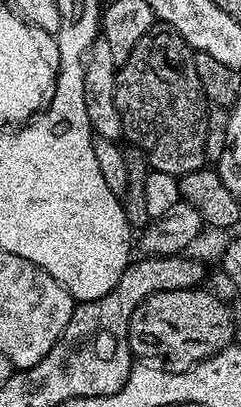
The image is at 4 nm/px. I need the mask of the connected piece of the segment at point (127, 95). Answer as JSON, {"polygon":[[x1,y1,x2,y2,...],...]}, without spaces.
{"polygon":[[165,25,155,26,150,32,138,41,137,46,130,53,129,59,124,61,117,70,115,83,115,107,118,108,118,113,122,116,123,138,131,146,143,151,148,160,148,164,152,169,164,171,167,174,172,174,176,178,181,178,190,171,196,171,205,166,205,159,208,159,207,142,208,142,208,104,204,97,204,92,201,87,201,80,198,79,197,65,195,52,176,32]]}

